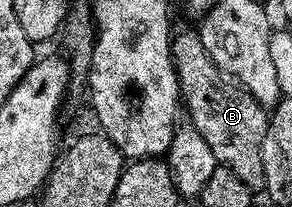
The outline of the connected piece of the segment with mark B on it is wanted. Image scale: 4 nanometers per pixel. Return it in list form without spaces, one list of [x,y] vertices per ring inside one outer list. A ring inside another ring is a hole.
[[[196,30],[181,31],[172,36],[173,65],[181,82],[183,105],[189,111],[193,127],[203,133],[203,139],[215,153],[218,164],[230,167],[247,186],[261,189],[265,186],[263,169],[263,137],[267,137],[270,112],[262,107],[246,87],[229,78],[215,65],[203,49],[203,41]]]

